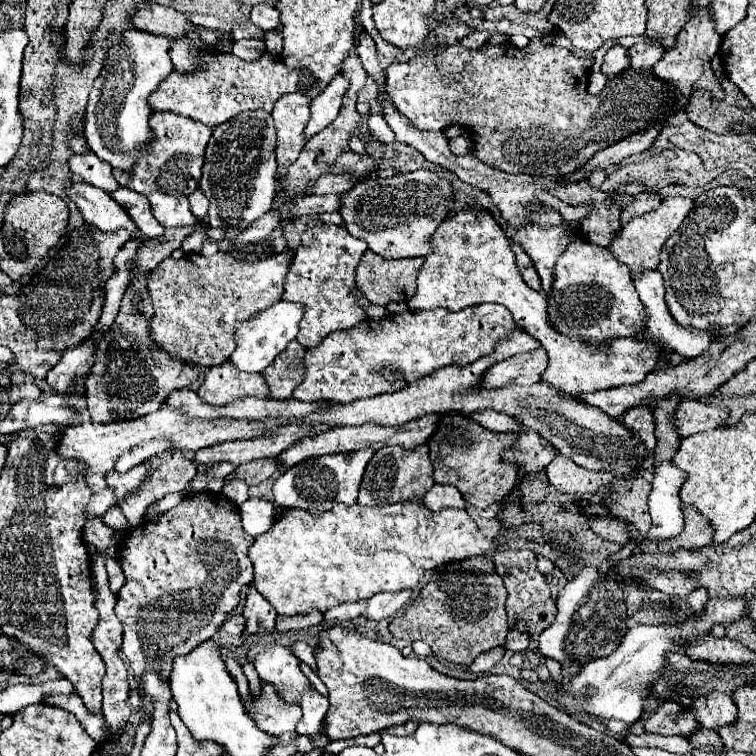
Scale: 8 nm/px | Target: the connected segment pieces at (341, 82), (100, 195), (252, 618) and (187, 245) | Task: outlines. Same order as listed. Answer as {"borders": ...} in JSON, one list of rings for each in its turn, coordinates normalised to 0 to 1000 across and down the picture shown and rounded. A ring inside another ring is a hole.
{"borders":[[[[447,98],[434,111],[434,116],[421,130],[413,132],[413,138],[410,138],[413,156],[410,156],[410,164],[405,167],[407,183],[421,177],[423,172],[429,172],[447,153],[450,140],[452,140],[452,130],[458,124],[458,114],[463,114],[463,106],[458,106],[452,98]]],[[[101,238],[90,249],[90,259],[101,267],[111,291],[124,296],[127,302],[135,302],[138,307],[156,307],[167,302],[175,317],[188,315],[188,307],[183,307],[183,299],[177,296],[177,291],[167,286],[167,278],[159,275],[159,270],[143,254],[127,246],[119,246],[116,241]]],[[[336,772],[328,775],[325,796],[320,812],[325,815],[325,839],[328,841],[341,841],[341,839],[357,839],[362,833],[362,820],[365,820],[365,807],[352,796],[352,791],[336,778]]],[[[262,302],[241,320],[241,331],[246,333],[246,336],[251,336],[251,333],[265,333],[265,328],[267,328],[267,320],[272,317],[272,312],[270,312],[270,307],[265,307]]]]}

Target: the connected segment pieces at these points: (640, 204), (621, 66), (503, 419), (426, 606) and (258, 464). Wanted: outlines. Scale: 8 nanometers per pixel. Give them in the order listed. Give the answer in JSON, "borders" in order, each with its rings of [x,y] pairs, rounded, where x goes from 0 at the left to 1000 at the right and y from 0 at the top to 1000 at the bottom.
{"borders":[[[[844,243],[820,246],[820,249],[815,251],[815,257],[836,257],[836,259],[839,259],[839,267],[836,267],[833,272],[828,272],[828,278],[823,280],[823,294],[831,294],[833,288],[847,286],[847,283],[860,280],[860,278],[865,278],[865,275],[873,272],[870,257],[862,254],[862,251],[849,251]]],[[[812,58],[799,74],[796,95],[804,101],[812,101],[812,98],[828,93],[833,87],[833,77],[828,74],[828,69],[831,69],[831,63],[825,63],[823,58]]],[[[640,542],[640,545],[627,545],[622,548],[632,561],[638,561],[646,569],[659,569],[659,571],[688,571],[688,561],[672,550],[672,548],[661,548],[653,542]]],[[[630,735],[630,738],[616,738],[611,743],[593,746],[582,751],[582,757],[558,778],[556,788],[540,802],[534,810],[529,810],[519,823],[516,823],[516,836],[521,844],[529,847],[561,847],[571,862],[582,870],[606,876],[606,878],[624,878],[627,870],[635,862],[643,862],[653,854],[664,854],[669,841],[672,841],[672,823],[669,823],[669,778],[664,765],[653,757],[653,746],[648,738]]],[[[347,606],[347,608],[339,608],[339,611],[328,611],[328,614],[310,619],[310,624],[304,624],[294,638],[302,640],[302,638],[307,638],[307,632],[312,632],[312,635],[323,635],[328,643],[344,640],[347,635],[357,632],[368,622],[365,614],[368,611],[362,606]]]]}

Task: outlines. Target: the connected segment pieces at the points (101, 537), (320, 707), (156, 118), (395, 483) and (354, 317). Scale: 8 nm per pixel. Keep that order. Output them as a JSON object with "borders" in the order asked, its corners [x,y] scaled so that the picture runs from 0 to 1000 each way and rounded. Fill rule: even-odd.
{"borders":[[[[127,683],[122,688],[114,688],[114,696],[111,696],[111,712],[114,717],[124,720],[127,725],[132,728],[140,728],[146,720],[153,720],[151,714],[151,701],[140,693],[135,693],[135,685]]],[[[360,854],[360,857],[354,857],[354,860],[349,860],[339,868],[336,881],[339,881],[339,889],[341,889],[344,899],[349,899],[354,905],[362,905],[362,910],[368,910],[368,915],[373,915],[373,921],[381,931],[399,934],[402,947],[399,947],[397,967],[392,968],[410,974],[419,989],[429,991],[437,983],[431,974],[426,971],[426,950],[431,947],[434,926],[426,918],[421,918],[421,913],[413,907],[413,902],[399,892],[397,873],[384,860],[378,860],[376,854]]],[[[204,148],[198,156],[198,167],[204,172],[198,201],[177,217],[175,230],[151,225],[151,233],[159,246],[180,251],[198,265],[201,283],[217,302],[257,302],[262,296],[262,288],[251,278],[249,259],[262,249],[270,217],[270,198],[280,172],[267,161],[230,148]]],[[[558,587],[558,593],[548,593],[548,598],[537,598],[537,593],[526,593],[526,590],[505,593],[489,606],[489,611],[484,616],[484,624],[481,624],[481,632],[476,640],[474,667],[508,669],[516,664],[558,659],[571,640],[574,640],[571,614],[566,606],[566,590],[563,587]]],[[[426,296],[407,302],[399,310],[399,320],[392,328],[392,339],[381,354],[376,370],[373,397],[399,399],[405,405],[402,421],[397,426],[397,439],[392,450],[402,460],[421,458],[431,442],[442,437],[458,437],[471,431],[484,421],[481,410],[468,399],[468,357],[481,336],[481,317],[474,317],[458,307],[455,299]]]]}

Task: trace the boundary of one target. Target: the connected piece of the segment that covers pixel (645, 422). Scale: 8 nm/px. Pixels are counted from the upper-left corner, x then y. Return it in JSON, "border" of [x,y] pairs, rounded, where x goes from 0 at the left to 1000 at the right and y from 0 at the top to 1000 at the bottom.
{"border":[[[836,540],[825,550],[825,561],[849,579],[852,590],[862,601],[862,595],[868,590],[868,577],[865,577],[865,550],[862,550],[860,540]]]}

